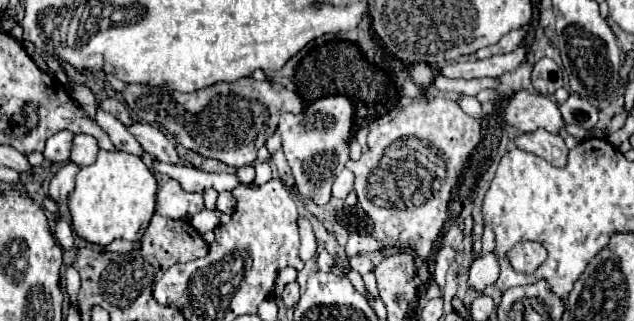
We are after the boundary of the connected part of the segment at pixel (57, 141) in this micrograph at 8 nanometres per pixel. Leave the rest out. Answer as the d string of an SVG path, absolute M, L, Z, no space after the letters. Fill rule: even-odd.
M63 130L63 132L53 134L47 140L45 150L43 150L45 160L49 160L51 164L67 162L69 160L69 152L71 152L71 140L73 140L73 132L69 132L69 130Z

